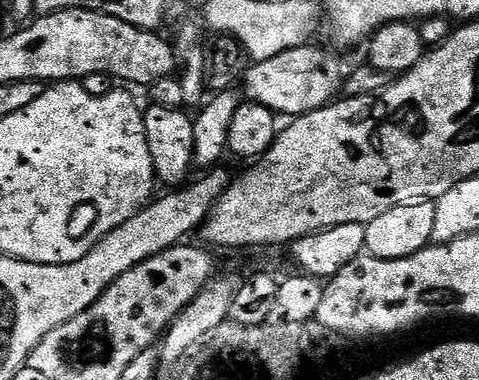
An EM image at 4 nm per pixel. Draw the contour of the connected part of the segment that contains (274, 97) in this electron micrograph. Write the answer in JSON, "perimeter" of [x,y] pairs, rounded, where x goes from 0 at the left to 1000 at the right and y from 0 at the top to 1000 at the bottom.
{"perimeter":[[[656,121],[601,129],[593,139],[576,139],[576,150],[524,163],[509,187],[511,258],[524,271],[551,276],[582,305],[603,308],[639,303],[683,279],[712,242],[718,184],[701,147]]]}

